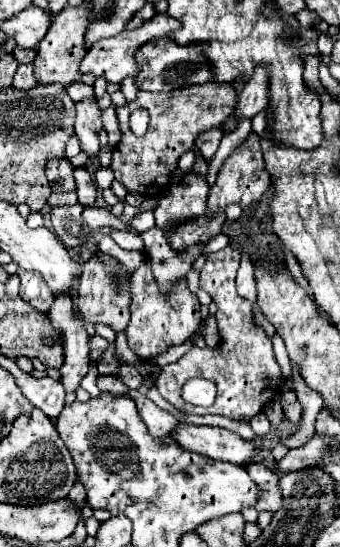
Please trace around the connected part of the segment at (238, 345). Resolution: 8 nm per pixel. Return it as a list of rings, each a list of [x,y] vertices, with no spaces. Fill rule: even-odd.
[[[223,248],[207,256],[205,266],[201,268],[201,288],[211,294],[217,302],[217,324],[221,342],[217,348],[197,348],[193,346],[179,362],[161,366],[161,372],[155,380],[159,394],[187,414],[219,414],[231,420],[239,420],[241,416],[255,416],[263,412],[263,408],[275,400],[281,390],[281,366],[273,354],[271,340],[265,330],[255,326],[251,314],[251,302],[241,298],[235,290],[233,268],[239,268],[241,254],[233,248]],[[189,378],[207,378],[217,384],[217,398],[209,408],[187,404],[181,396],[181,388]]]

